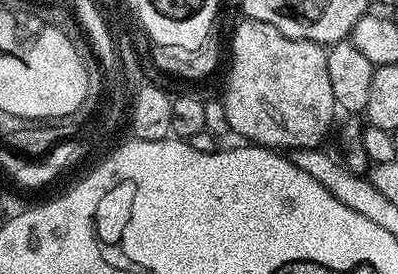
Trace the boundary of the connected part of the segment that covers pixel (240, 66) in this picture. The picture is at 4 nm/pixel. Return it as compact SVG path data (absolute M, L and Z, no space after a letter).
M243 19L231 37L231 66L227 69L227 90L221 94L221 100L231 133L243 137L239 139L244 142L276 151L320 148L337 114L333 86L329 84L327 49L316 41L293 39L264 21Z

